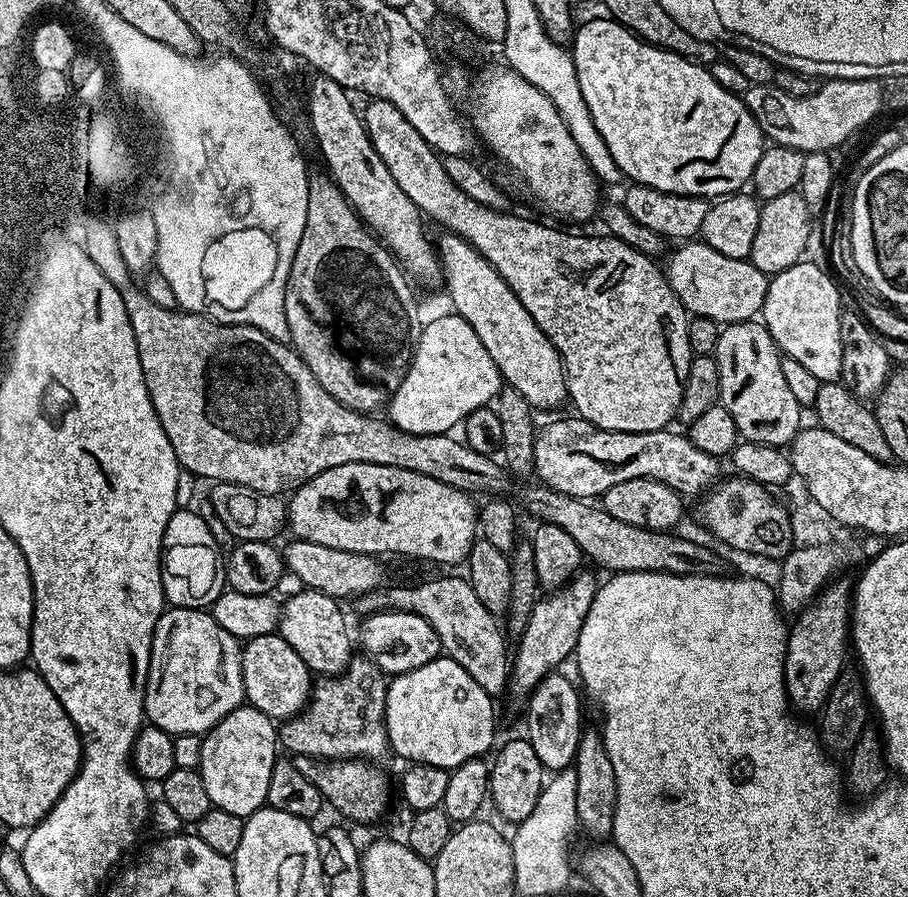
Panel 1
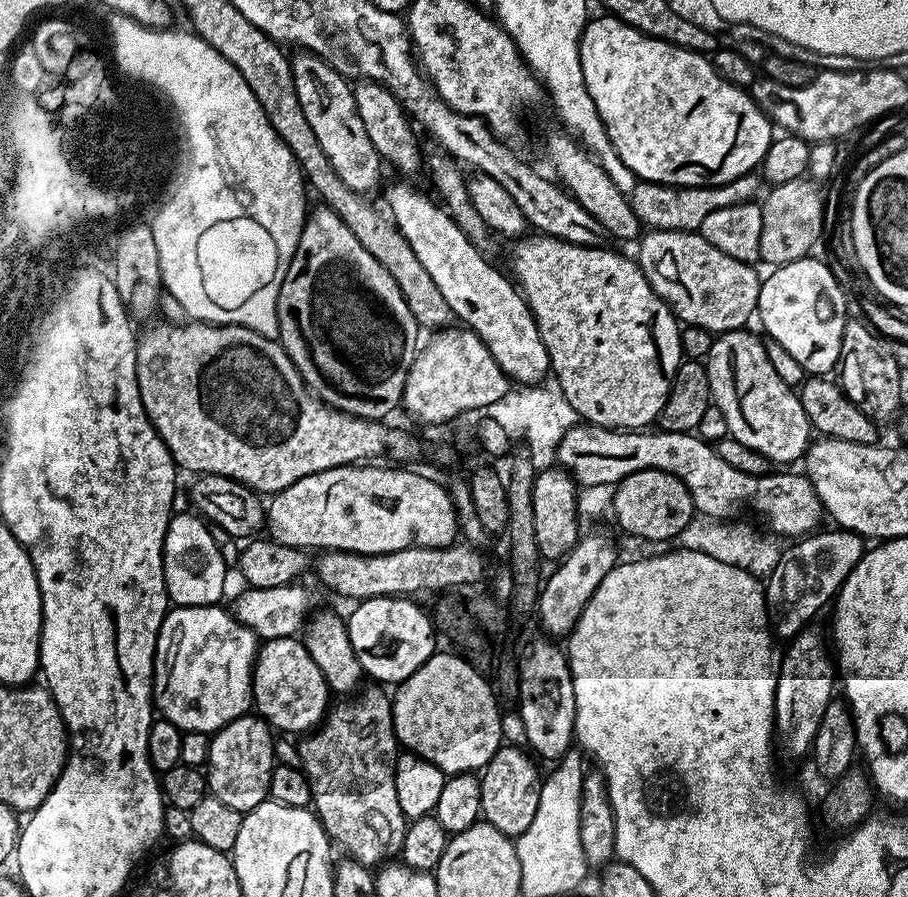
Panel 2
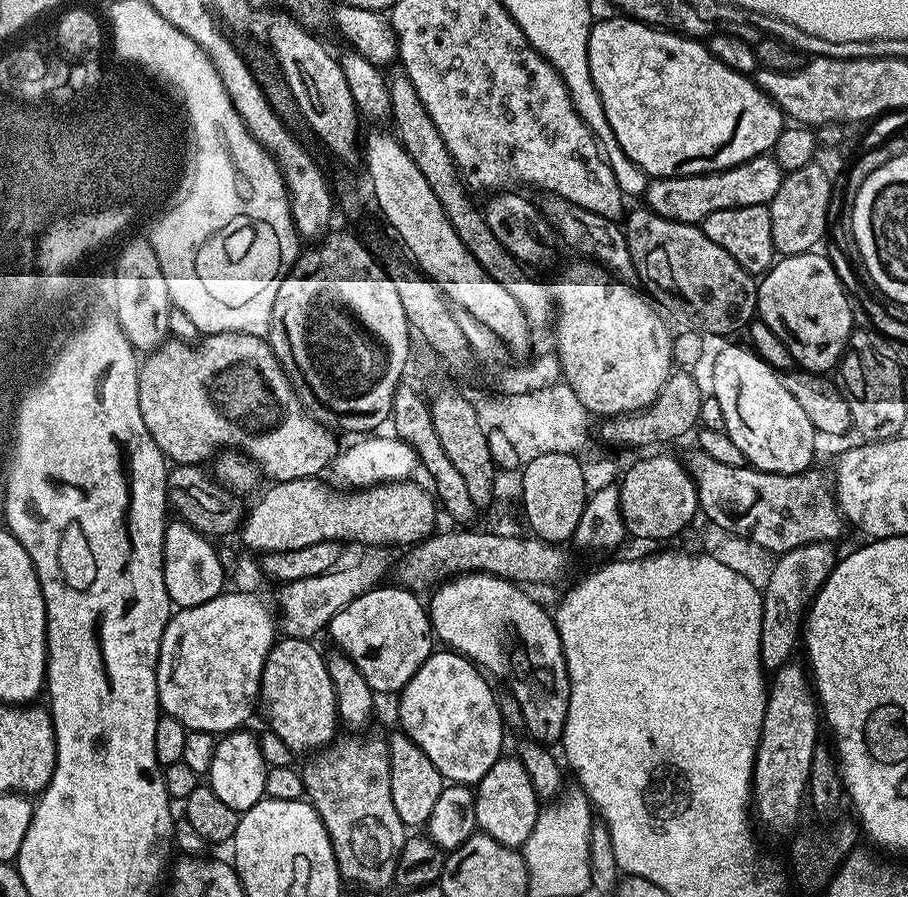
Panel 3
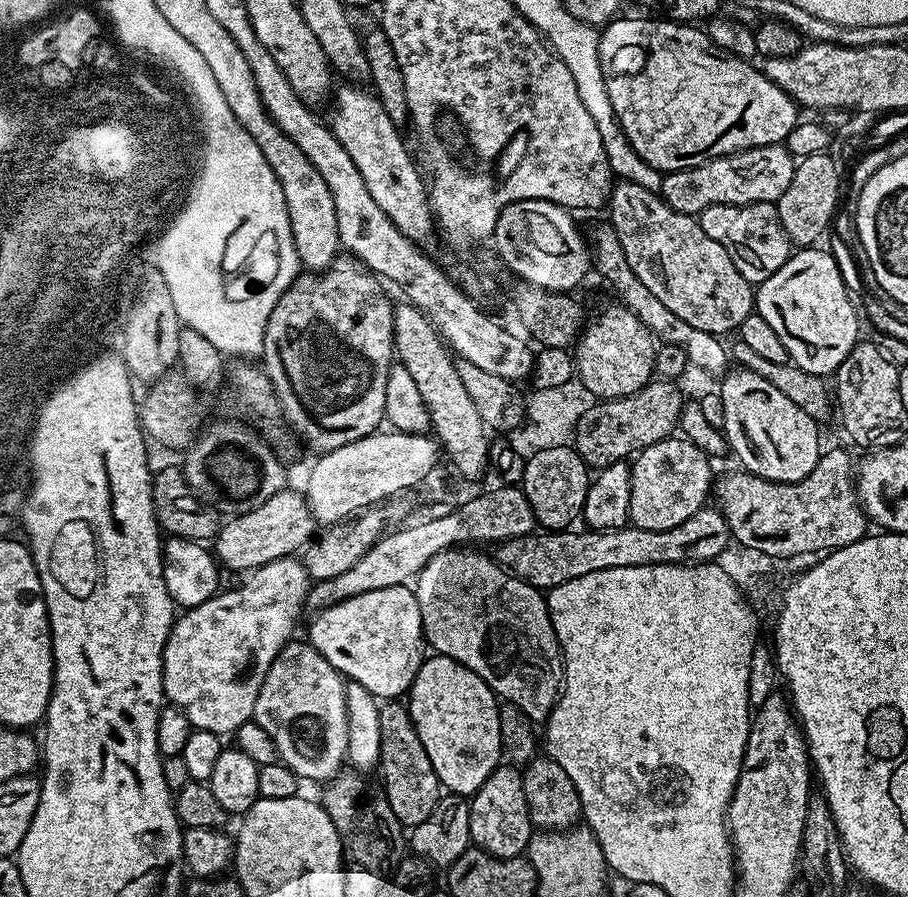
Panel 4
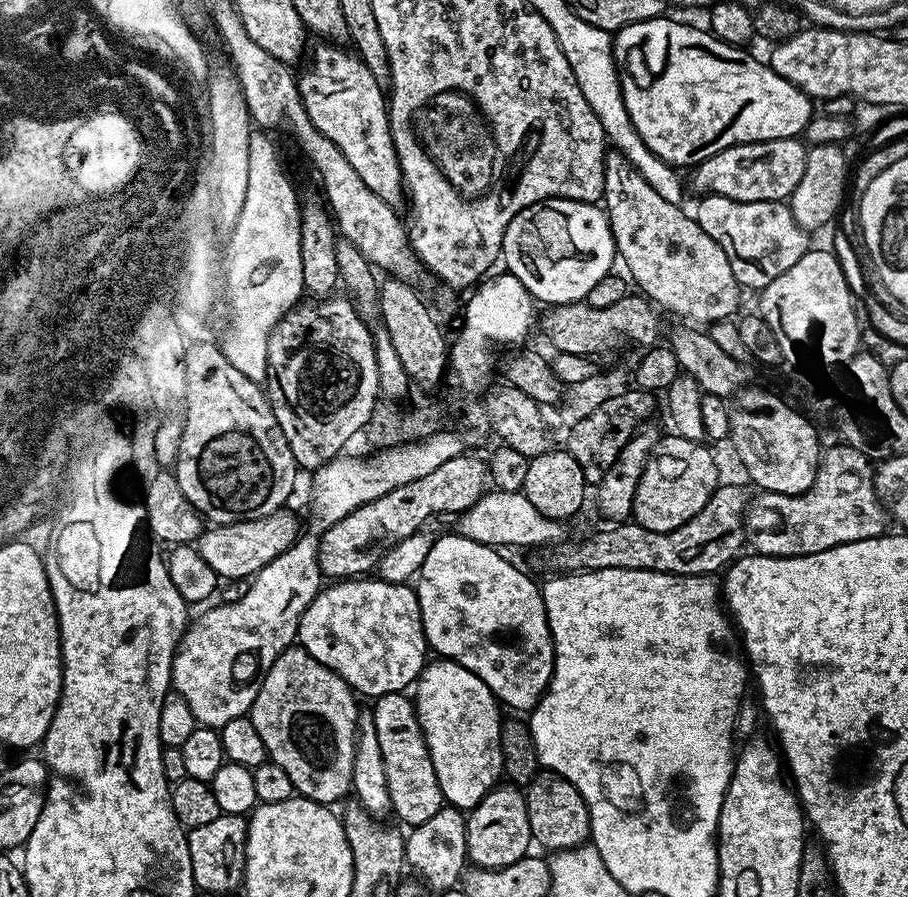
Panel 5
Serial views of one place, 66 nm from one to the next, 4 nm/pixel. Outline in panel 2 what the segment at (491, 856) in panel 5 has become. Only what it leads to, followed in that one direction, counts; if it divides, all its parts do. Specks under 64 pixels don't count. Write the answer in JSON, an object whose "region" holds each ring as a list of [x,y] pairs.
{"region":[[[501,746],[490,758],[490,762],[482,769],[480,785],[482,786],[483,819],[490,826],[502,830],[502,834],[517,838],[522,835],[533,821],[538,809],[542,772],[527,756],[524,748]]]}

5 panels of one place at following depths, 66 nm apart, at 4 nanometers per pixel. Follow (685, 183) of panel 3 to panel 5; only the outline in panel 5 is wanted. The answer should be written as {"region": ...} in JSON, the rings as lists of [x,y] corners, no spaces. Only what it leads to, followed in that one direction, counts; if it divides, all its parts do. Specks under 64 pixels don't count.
{"region":[[[795,136],[735,144],[691,169],[692,188],[696,194],[713,194],[738,202],[787,201],[802,178],[802,170],[806,170],[807,153],[805,141]]]}

